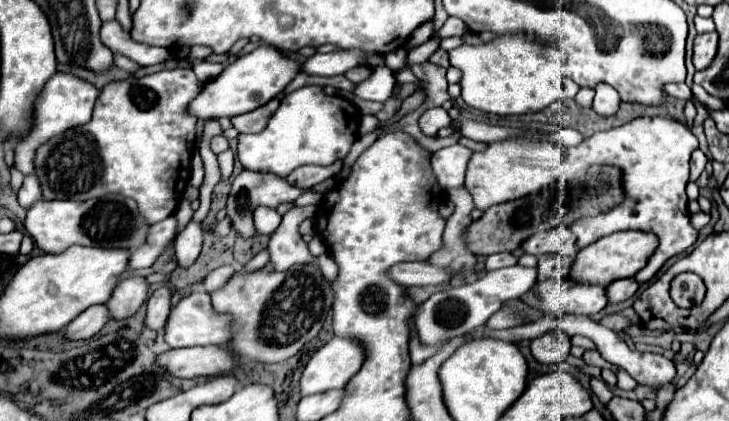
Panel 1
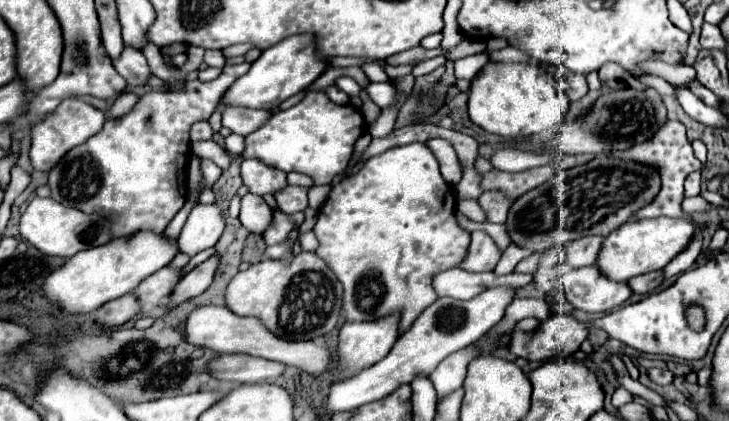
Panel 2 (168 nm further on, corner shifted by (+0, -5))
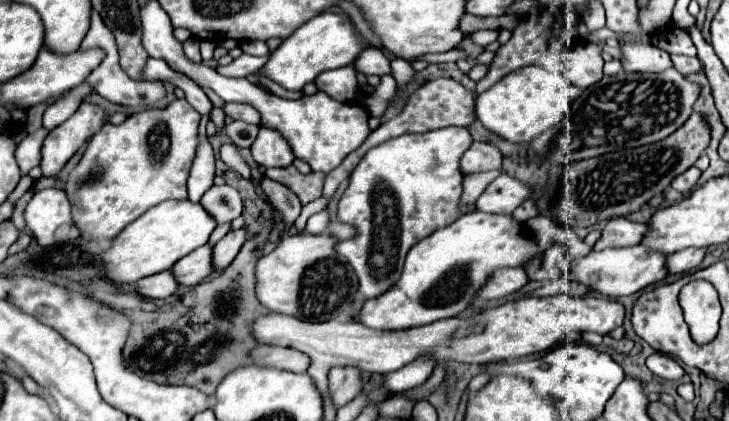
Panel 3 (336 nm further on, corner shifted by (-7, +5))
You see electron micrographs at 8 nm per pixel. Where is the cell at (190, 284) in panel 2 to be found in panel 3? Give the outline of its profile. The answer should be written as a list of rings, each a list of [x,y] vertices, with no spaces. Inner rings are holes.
[[[243,228],[229,232],[223,240],[219,240],[213,246],[213,270],[219,272],[225,266],[229,266],[233,262],[233,258],[237,256],[243,242],[245,242],[245,230]]]

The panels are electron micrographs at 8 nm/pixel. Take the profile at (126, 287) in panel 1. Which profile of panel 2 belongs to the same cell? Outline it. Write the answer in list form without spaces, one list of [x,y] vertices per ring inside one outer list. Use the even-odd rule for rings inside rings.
[[[162,268],[154,272],[154,276],[148,276],[134,292],[138,292],[138,300],[142,300],[142,308],[158,306],[162,304],[176,288],[176,284],[182,280],[184,268]]]

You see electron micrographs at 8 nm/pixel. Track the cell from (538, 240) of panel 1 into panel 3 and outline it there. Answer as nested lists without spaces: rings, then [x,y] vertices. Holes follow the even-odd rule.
[[[613,218],[605,224],[601,238],[595,242],[595,250],[603,248],[623,248],[623,246],[635,246],[641,242],[645,234],[645,224],[635,224],[627,218]]]

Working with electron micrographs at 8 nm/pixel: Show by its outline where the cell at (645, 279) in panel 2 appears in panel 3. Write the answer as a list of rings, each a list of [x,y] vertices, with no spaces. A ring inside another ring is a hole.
[[[687,248],[687,250],[681,250],[673,256],[667,256],[667,262],[665,262],[665,268],[669,274],[677,274],[677,272],[689,272],[691,268],[699,266],[699,262],[703,260],[703,256],[707,254],[705,248]]]

